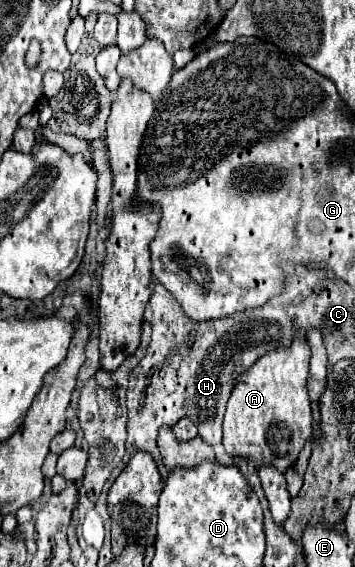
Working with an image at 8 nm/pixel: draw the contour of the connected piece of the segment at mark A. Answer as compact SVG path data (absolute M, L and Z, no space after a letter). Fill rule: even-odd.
M296 332L290 346L266 352L252 364L252 368L236 378L224 416L222 442L228 454L252 458L256 468L262 464L274 464L278 470L286 472L294 466L298 452L312 434L312 410L306 388L308 360L308 340Z

